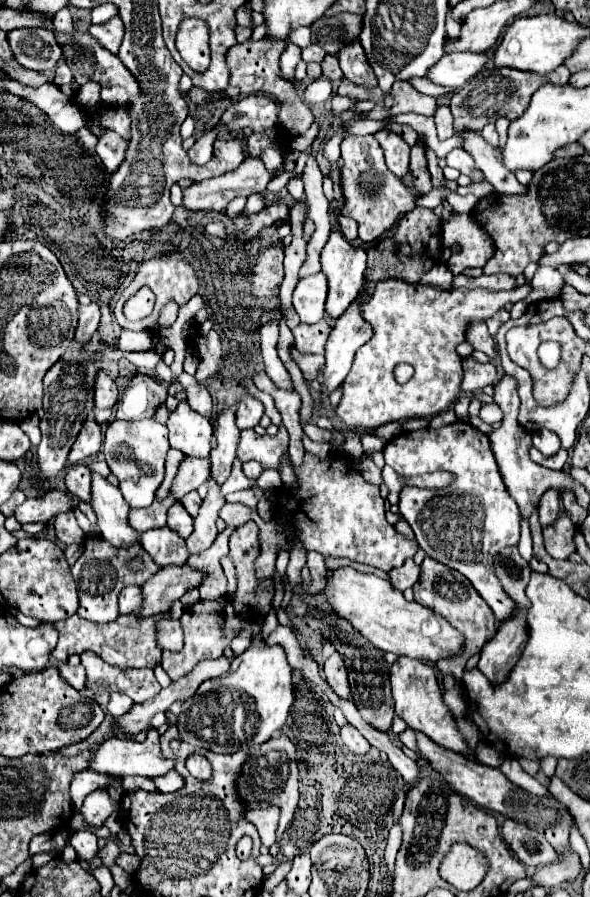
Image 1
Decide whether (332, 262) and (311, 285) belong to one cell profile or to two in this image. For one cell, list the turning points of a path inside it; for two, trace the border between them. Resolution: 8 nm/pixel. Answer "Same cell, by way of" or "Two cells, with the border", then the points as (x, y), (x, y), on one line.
Two cells, with the border (322, 271), (326, 274), (328, 280), (328, 294), (325, 302), (324, 311), (324, 313), (326, 313), (326, 317)

